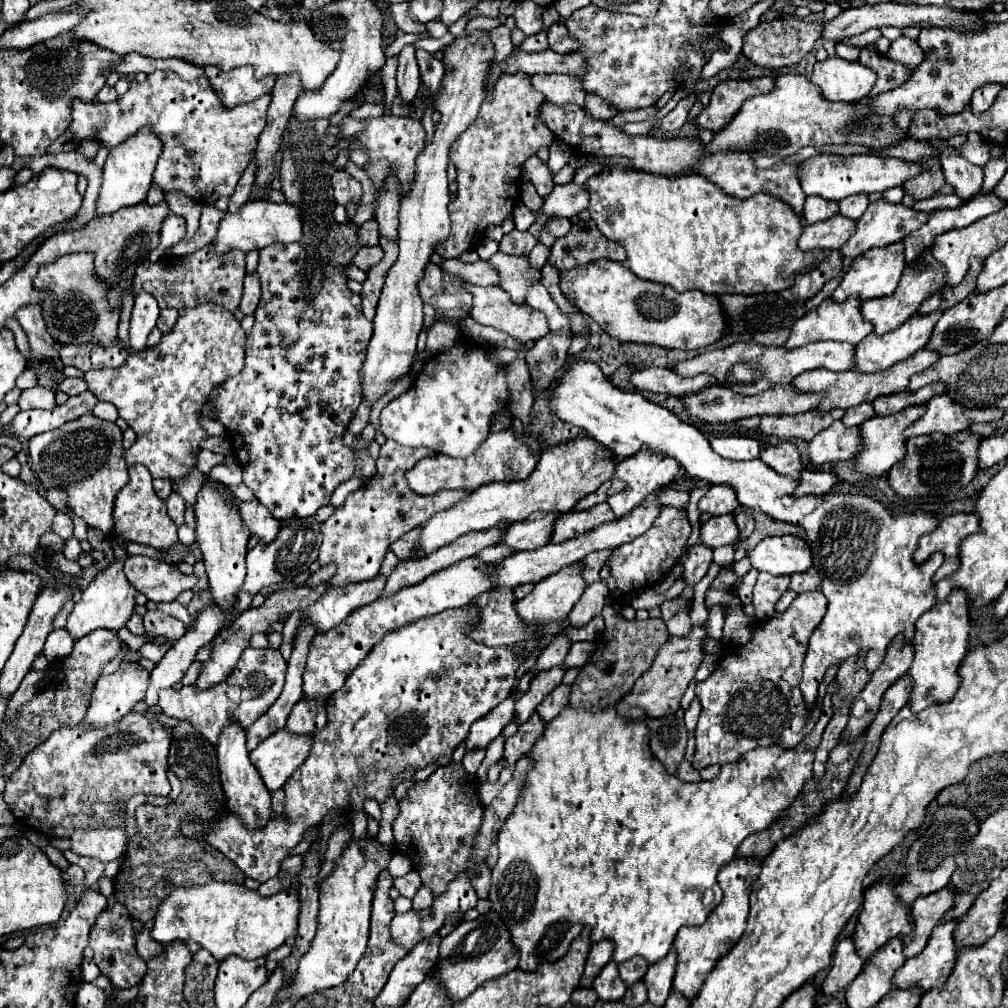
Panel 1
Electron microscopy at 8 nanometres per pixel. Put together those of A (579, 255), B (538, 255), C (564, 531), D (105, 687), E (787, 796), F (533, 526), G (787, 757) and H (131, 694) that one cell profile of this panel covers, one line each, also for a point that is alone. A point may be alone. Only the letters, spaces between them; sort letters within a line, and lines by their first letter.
A
B
C
D H
E G
F

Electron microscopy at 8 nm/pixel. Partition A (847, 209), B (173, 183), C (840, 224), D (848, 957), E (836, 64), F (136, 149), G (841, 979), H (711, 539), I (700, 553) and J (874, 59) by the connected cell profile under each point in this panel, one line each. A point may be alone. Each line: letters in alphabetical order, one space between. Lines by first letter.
A
B
C
D G
E
F
H
I
J

